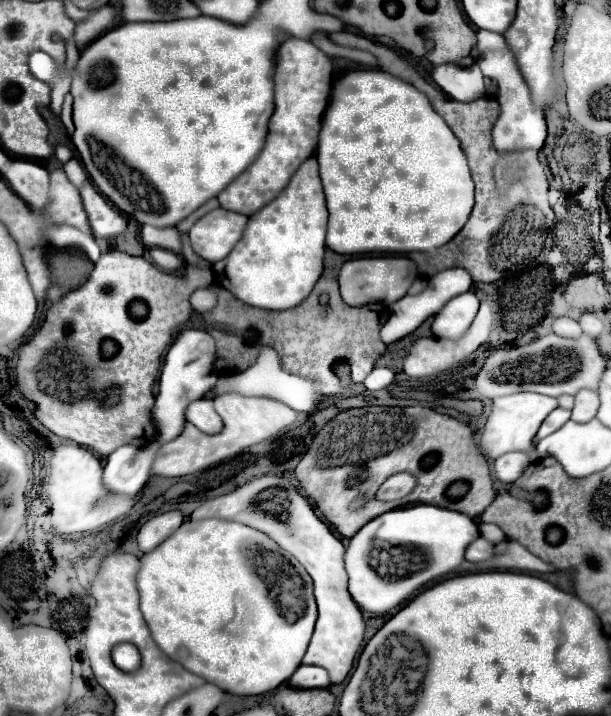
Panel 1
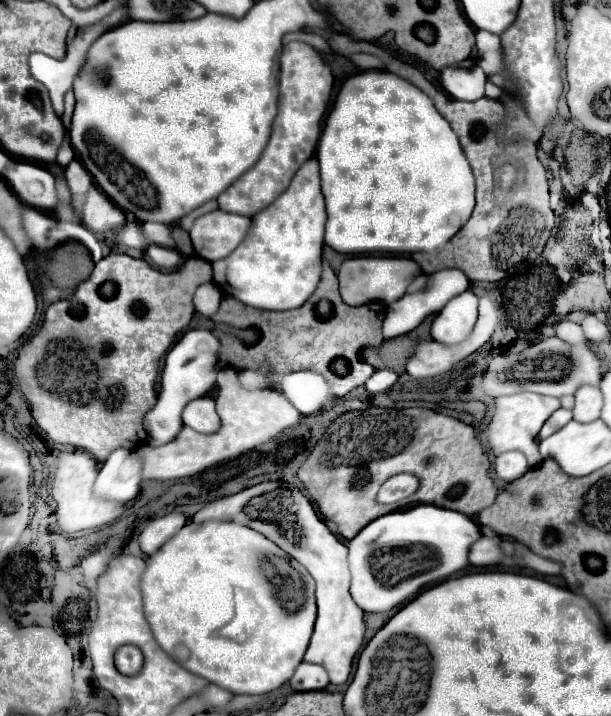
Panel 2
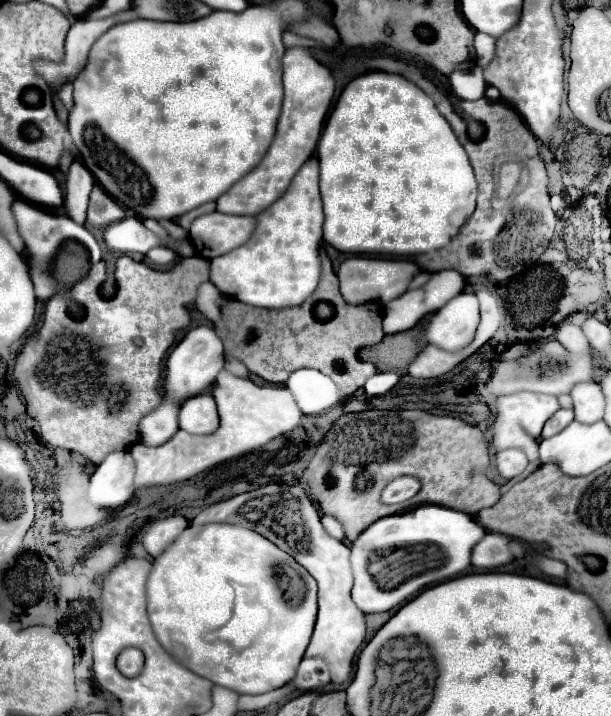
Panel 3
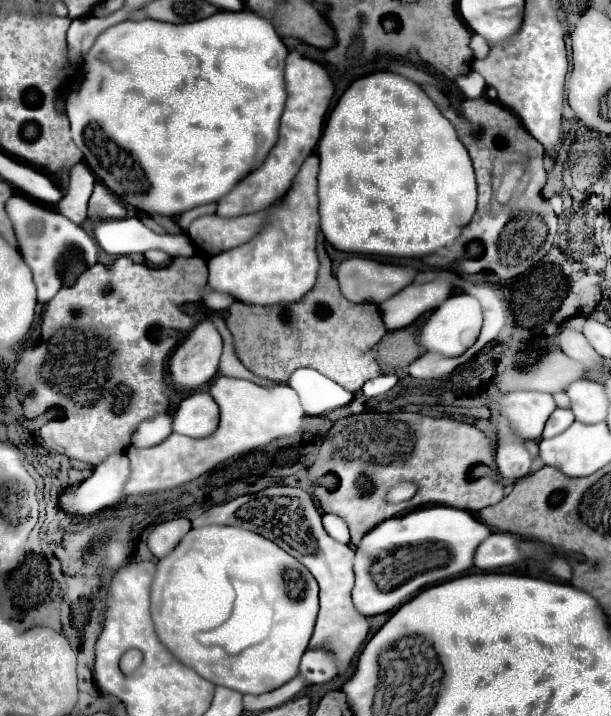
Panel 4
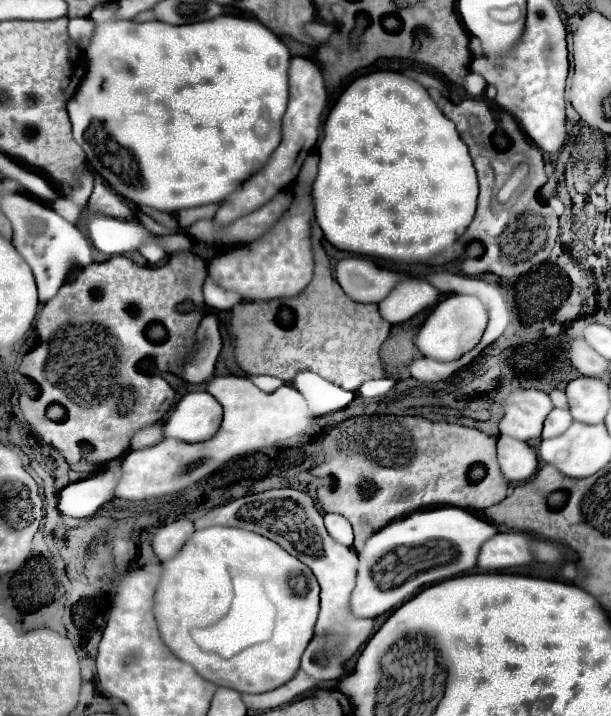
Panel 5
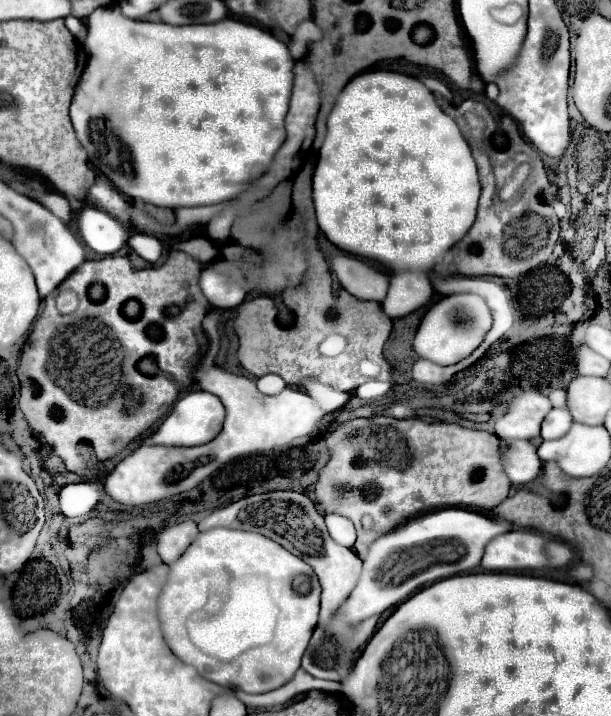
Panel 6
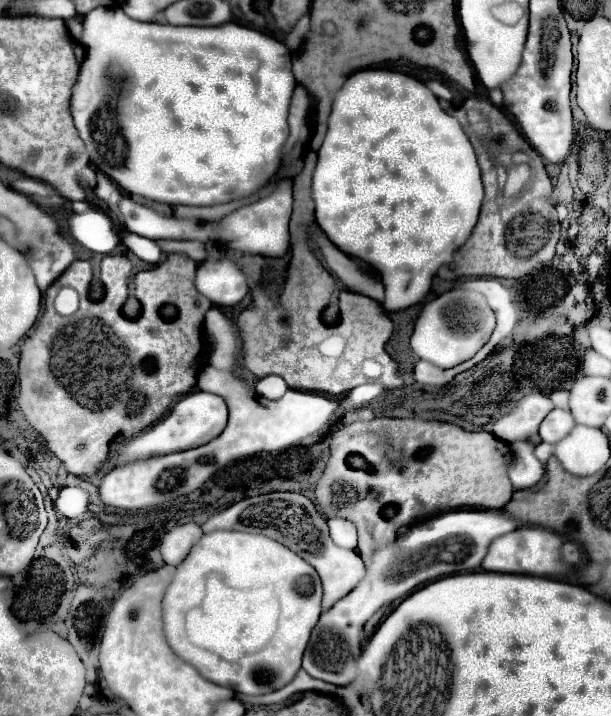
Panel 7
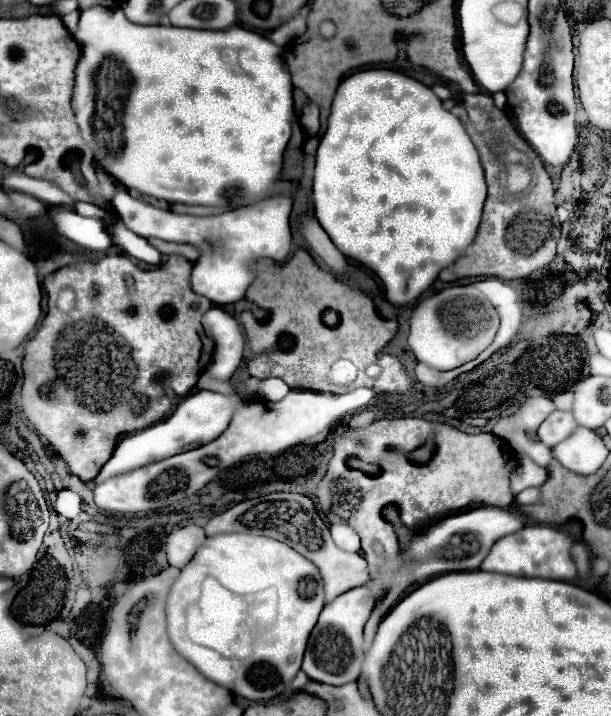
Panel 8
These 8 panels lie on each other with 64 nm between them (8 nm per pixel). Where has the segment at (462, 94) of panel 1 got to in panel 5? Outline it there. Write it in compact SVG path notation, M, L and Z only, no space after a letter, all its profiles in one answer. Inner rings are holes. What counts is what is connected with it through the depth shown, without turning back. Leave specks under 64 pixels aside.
M470 72L470 74L466 76L466 80L464 80L464 88L466 88L468 94L480 96L480 94L484 92L484 88L486 88L486 80L484 80L480 74Z

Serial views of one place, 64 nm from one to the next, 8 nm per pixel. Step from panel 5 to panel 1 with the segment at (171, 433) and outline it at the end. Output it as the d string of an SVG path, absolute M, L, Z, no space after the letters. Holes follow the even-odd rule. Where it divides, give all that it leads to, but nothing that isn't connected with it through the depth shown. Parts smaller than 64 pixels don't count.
M200 398L186 408L186 420L194 424L204 434L218 434L222 430L222 420L214 410L214 400Z

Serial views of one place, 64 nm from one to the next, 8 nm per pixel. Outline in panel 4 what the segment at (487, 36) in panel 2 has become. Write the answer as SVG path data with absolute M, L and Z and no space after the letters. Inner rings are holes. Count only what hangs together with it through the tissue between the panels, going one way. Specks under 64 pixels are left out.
M474 34L472 36L472 42L470 42L470 48L474 50L474 58L484 58L486 54L488 54L488 44L486 44L486 40L482 38L482 36L478 36L478 34Z

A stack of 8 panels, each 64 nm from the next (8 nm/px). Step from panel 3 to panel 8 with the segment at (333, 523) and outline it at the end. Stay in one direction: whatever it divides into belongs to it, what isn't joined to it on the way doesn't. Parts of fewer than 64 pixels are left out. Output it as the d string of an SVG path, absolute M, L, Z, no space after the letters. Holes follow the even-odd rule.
M332 524L330 532L332 532L332 538L334 538L338 548L342 548L346 552L360 552L360 538L350 526L346 526L346 524Z

